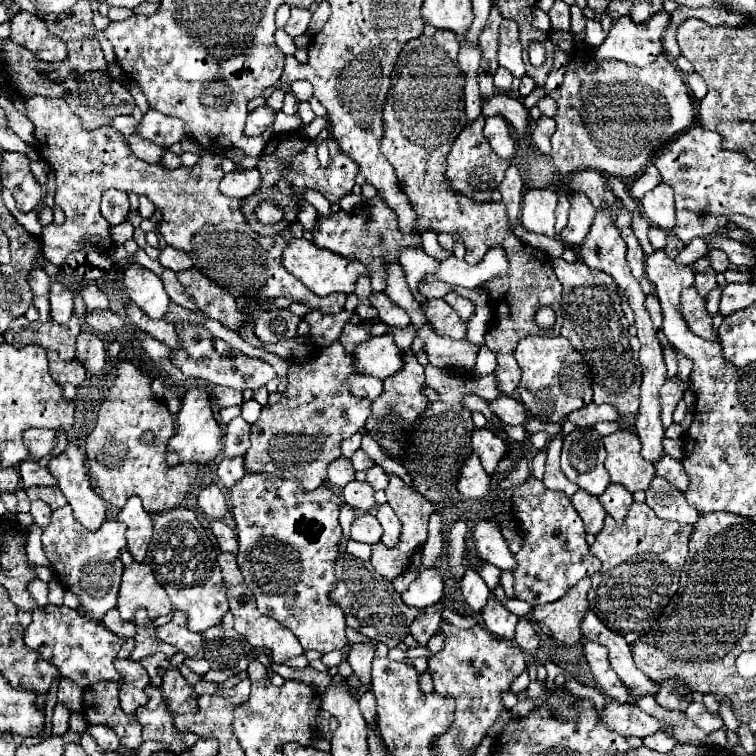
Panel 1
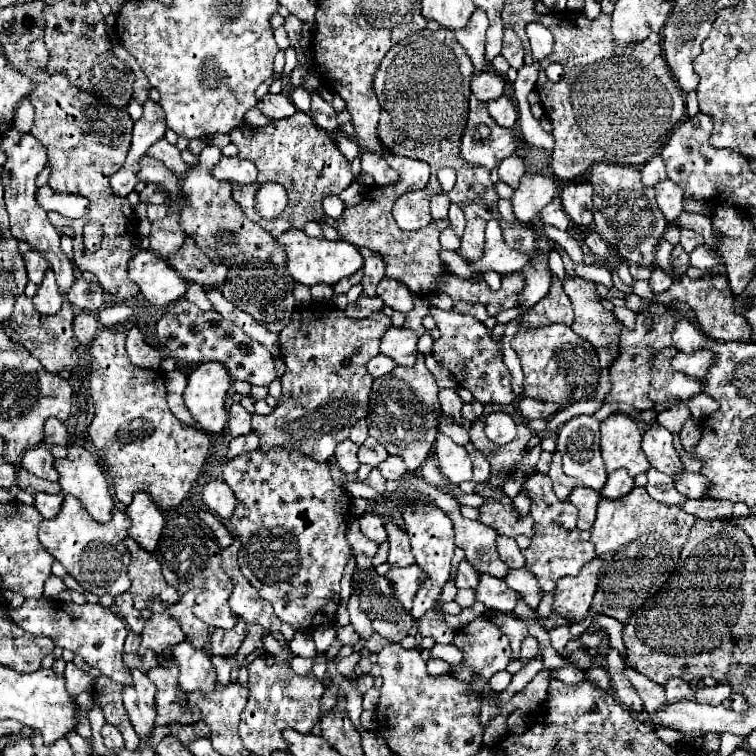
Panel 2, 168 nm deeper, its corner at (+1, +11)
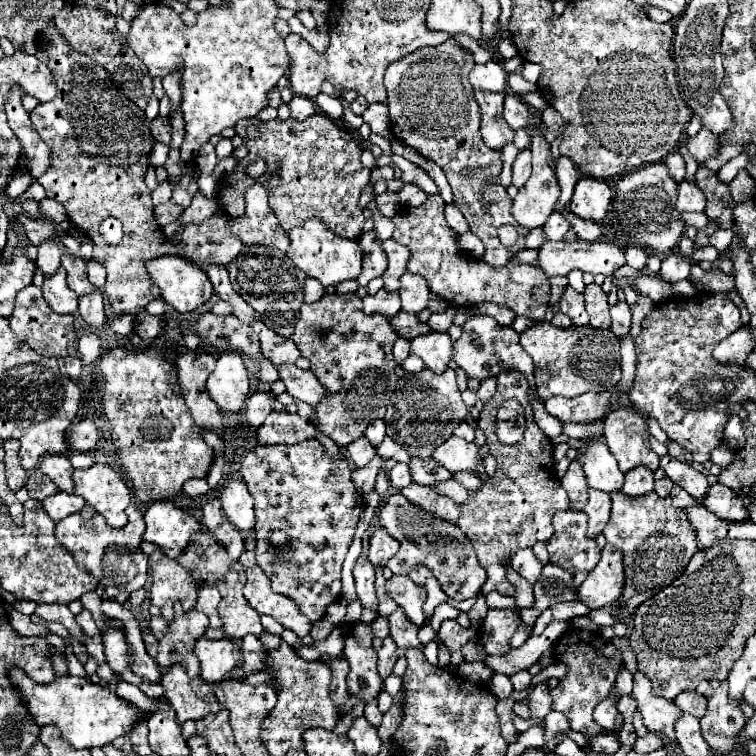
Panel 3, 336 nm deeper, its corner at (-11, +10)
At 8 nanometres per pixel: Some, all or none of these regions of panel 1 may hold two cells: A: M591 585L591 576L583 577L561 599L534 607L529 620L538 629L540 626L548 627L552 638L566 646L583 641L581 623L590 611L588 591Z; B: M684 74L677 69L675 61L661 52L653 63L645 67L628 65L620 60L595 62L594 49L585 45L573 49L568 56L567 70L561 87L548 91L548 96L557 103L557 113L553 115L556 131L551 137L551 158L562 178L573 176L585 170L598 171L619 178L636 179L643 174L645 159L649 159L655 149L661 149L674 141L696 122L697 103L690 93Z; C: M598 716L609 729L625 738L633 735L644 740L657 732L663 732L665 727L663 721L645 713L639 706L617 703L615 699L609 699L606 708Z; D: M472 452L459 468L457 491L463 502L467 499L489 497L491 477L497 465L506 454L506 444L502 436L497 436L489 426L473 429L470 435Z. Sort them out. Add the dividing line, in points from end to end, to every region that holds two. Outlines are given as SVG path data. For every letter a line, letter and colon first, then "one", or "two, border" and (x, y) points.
A: one
B: one
C: one
D: two, border (472, 452), (479, 459), (481, 466), (491, 476)

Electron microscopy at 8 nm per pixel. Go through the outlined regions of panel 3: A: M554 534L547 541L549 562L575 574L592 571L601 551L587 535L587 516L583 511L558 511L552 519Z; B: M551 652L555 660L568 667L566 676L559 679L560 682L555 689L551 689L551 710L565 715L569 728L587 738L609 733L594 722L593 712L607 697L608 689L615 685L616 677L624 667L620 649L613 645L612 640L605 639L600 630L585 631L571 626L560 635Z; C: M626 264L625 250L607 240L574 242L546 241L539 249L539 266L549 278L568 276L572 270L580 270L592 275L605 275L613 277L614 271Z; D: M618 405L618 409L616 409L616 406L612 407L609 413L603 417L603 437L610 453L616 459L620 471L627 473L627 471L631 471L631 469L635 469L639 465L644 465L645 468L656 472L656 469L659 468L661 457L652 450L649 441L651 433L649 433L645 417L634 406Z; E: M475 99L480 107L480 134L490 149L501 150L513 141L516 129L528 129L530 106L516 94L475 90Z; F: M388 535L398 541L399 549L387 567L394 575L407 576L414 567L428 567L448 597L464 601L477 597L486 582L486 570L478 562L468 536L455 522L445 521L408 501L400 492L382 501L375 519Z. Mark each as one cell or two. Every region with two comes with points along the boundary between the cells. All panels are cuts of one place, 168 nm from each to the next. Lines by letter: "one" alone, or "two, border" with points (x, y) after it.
A: one
B: one
C: one
D: one
E: two, border (508, 92), (502, 103), (501, 117), (514, 130)
F: one

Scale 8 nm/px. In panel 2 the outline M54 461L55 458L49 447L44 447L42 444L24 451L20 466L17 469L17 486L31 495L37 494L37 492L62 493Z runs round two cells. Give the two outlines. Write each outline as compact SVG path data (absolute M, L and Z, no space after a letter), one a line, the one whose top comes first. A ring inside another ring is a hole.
M41 444L31 448L31 450L24 451L20 467L25 468L36 477L56 482L59 480L59 475L54 468L54 461L55 458L52 456L49 447L44 447Z
M20 466L17 469L17 486L19 486L24 492L31 495L37 494L37 492L48 494L62 493L62 487L58 481L52 482L36 477Z

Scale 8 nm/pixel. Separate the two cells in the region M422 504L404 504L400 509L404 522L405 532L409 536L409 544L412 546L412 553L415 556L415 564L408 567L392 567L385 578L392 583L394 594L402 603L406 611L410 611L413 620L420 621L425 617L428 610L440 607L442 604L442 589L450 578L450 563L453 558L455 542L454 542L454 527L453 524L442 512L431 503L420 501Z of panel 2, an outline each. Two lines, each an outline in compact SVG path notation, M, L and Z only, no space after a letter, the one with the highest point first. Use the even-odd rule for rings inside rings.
M424 501L420 502L422 504L416 504L416 506L413 506L414 503L404 504L400 508L404 508L402 510L404 522L401 520L401 524L404 526L405 532L408 533L409 544L412 546L412 553L415 556L415 563L421 570L424 570L427 576L425 583L416 593L412 609L410 609L410 615L412 615L413 620L418 621L425 617L428 610L440 607L442 604L442 589L450 578L450 563L455 548L454 527L450 518L437 506Z
M415 563L408 567L392 567L385 578L392 583L394 594L403 608L410 611L416 593L425 583L427 576Z

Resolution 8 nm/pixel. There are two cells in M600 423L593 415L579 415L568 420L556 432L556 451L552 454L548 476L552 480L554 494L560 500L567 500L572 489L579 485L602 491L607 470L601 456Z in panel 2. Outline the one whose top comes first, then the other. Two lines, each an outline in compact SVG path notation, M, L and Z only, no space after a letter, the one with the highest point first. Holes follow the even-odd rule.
M579 415L568 420L555 434L556 451L561 454L564 474L578 480L579 485L597 491L602 491L607 480L600 448L600 423L593 415Z
M553 452L551 461L548 476L552 480L554 494L560 500L567 500L572 489L579 486L578 480L564 474L560 453Z

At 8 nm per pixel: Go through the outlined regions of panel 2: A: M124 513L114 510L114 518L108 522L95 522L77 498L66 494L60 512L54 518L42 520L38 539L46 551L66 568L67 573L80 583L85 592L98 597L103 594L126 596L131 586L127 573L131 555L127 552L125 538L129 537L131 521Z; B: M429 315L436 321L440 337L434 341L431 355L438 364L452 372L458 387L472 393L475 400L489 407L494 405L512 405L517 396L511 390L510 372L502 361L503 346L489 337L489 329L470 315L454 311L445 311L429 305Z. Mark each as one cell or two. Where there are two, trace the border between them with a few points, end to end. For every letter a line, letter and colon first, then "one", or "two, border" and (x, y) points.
A: one
B: one

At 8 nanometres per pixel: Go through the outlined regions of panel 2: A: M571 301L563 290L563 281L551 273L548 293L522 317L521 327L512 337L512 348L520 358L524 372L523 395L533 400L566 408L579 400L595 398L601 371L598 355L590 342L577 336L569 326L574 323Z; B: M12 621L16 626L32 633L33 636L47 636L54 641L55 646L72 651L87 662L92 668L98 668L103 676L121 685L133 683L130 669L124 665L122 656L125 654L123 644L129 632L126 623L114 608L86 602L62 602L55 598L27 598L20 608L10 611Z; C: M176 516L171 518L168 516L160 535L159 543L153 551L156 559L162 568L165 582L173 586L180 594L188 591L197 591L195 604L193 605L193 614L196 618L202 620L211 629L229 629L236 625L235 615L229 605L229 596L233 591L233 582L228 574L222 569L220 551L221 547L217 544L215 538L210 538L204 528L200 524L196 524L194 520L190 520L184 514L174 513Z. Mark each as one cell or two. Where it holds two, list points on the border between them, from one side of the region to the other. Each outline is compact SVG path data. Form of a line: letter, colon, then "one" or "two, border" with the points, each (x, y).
A: two, border (568, 326), (555, 322), (538, 327), (521, 327)
B: one
C: one

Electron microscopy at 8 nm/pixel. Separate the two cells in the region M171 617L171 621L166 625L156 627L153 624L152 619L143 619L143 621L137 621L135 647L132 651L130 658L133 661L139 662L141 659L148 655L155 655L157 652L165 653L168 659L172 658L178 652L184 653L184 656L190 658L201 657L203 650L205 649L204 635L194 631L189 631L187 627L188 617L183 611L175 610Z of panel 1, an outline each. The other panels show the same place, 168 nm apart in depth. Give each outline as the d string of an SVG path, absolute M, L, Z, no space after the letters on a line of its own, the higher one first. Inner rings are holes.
M175 610L171 621L156 627L156 635L163 643L173 645L178 652L190 658L201 657L205 649L204 635L189 631L188 617L183 611Z
M150 618L137 621L135 641L134 651L130 655L133 661L139 662L148 655L155 655L159 651L165 653L168 659L178 653L175 646L165 644L157 637L156 626Z

